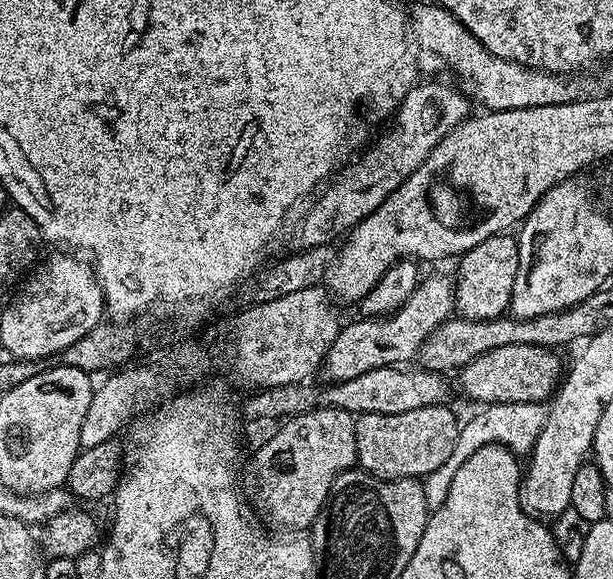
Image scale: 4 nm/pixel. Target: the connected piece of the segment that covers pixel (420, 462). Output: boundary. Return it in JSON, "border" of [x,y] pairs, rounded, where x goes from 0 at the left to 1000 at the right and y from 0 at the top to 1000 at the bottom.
{"border":[[[716,699],[713,703],[693,703],[692,706],[666,706],[659,713],[633,713],[628,717],[626,713],[600,713],[599,717],[587,717],[582,718],[577,725],[577,739],[581,741],[581,775],[584,777],[584,796],[582,805],[602,817],[602,820],[612,820],[615,827],[679,827],[687,829],[693,824],[698,817],[705,817],[711,810],[718,810],[718,803],[724,803],[724,796],[731,796],[731,789],[737,789],[737,775],[744,769],[744,755],[747,753],[747,739],[750,736],[750,724],[746,724],[744,718],[739,717],[737,712],[732,710],[732,701],[728,699]]]}

